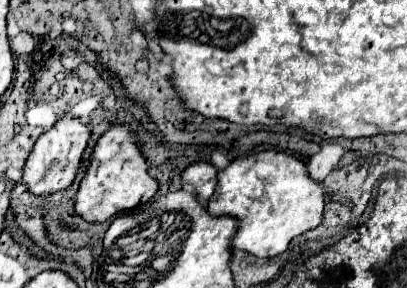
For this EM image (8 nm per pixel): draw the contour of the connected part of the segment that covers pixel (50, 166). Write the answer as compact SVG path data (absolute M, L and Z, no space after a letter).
M62 116L54 124L52 130L48 130L46 134L42 134L36 140L36 144L24 164L22 180L18 184L24 184L26 190L36 196L48 196L48 194L66 190L72 184L72 180L76 178L76 172L80 168L80 158L82 158L82 152L88 144L90 130L92 130L90 124L80 124L76 118Z

